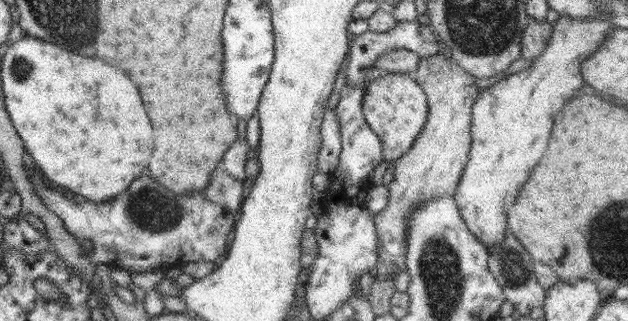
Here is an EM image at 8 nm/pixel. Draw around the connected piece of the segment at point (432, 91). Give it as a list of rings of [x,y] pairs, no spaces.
[[[435,54],[428,58],[421,58],[416,71],[413,73],[414,80],[423,88],[428,99],[428,118],[417,136],[414,144],[408,149],[395,166],[394,178],[388,186],[387,207],[377,215],[373,215],[375,229],[378,237],[378,268],[373,277],[395,277],[399,272],[406,269],[406,231],[410,213],[423,202],[439,196],[452,196],[460,182],[461,174],[465,169],[470,157],[471,135],[471,112],[475,100],[480,94],[478,86],[481,82],[470,73],[467,73],[452,57],[443,54]]]

